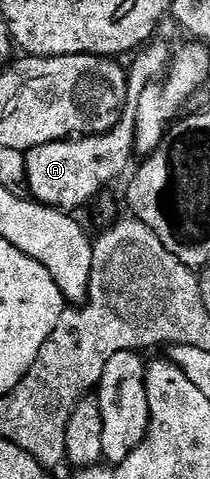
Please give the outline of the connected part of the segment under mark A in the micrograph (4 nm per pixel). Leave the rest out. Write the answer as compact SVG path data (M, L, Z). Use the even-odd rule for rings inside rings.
M125 113L110 131L101 135L83 135L31 147L25 157L28 192L38 203L66 213L76 212L76 207L91 202L93 198L96 200L112 179L130 170L129 162L135 159L136 141L134 116Z

